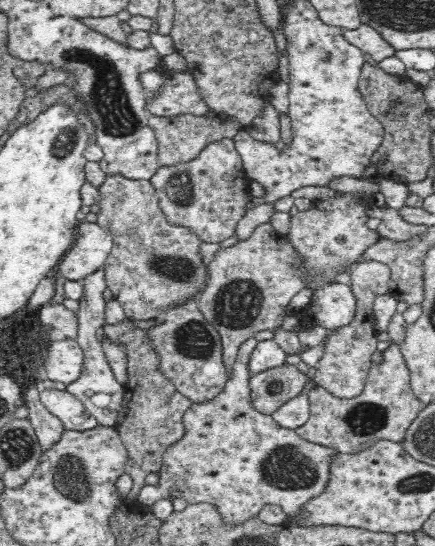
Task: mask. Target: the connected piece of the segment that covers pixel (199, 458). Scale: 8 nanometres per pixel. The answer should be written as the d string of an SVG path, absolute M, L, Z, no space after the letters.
M255 336L245 339L238 349L232 374L223 391L209 401L192 402L191 407L183 413L185 433L165 450L158 471L158 484L145 484L137 494L133 494L132 501L152 506L159 499L183 497L189 504L209 503L217 508L223 524L229 526L238 526L248 519L258 517L265 505L280 505L288 517L287 525L301 526L305 504L324 492L329 483L332 461L339 451L304 441L295 430L279 426L272 416L262 414L251 406L249 381L252 375L249 374L249 357L258 343Z

